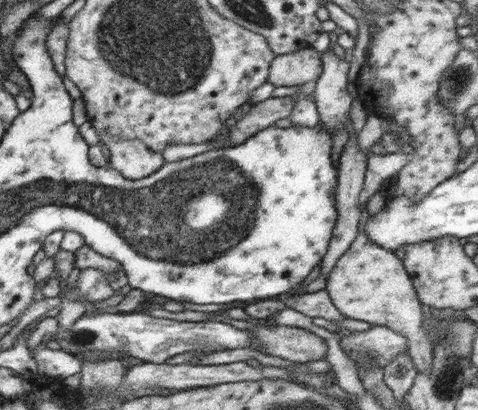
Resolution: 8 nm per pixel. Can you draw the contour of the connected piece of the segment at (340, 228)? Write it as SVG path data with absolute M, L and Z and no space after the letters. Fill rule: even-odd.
M348 138L346 144L342 148L338 162L339 170L339 187L336 188L336 207L338 207L338 220L336 220L333 238L329 245L329 251L323 256L320 273L326 278L328 273L333 269L336 259L344 254L351 244L355 242L358 236L358 220L360 220L360 210L358 210L357 198L362 187L362 178L366 174L366 162L364 162L364 154L358 152L356 142L352 138Z

